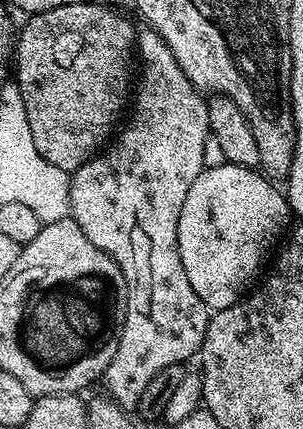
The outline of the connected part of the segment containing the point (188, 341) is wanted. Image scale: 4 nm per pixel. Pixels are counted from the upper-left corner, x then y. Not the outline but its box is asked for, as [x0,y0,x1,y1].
[69,30,211,410]

